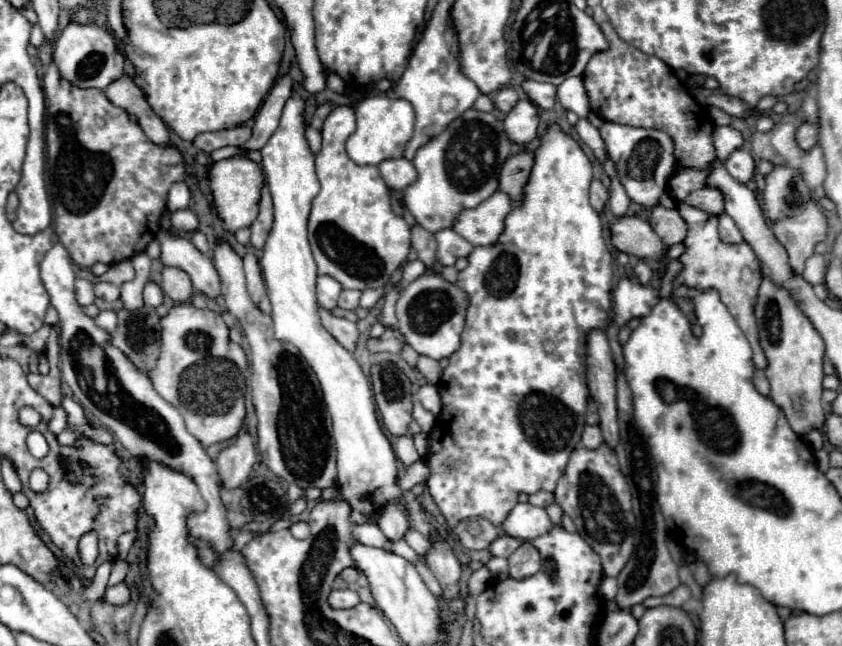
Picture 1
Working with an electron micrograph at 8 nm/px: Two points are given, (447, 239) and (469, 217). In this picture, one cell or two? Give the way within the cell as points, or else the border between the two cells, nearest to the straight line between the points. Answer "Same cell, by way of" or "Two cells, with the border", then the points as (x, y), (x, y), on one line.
Two cells, with the border (452, 227), (460, 236), (462, 236), (462, 238), (465, 238), (466, 240), (468, 240), (468, 242), (471, 242), (475, 247)

